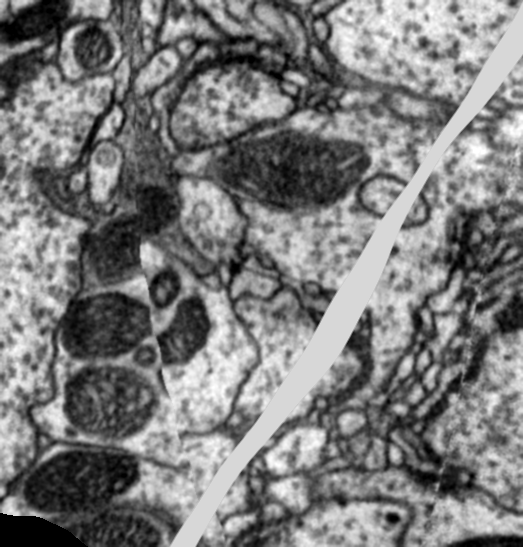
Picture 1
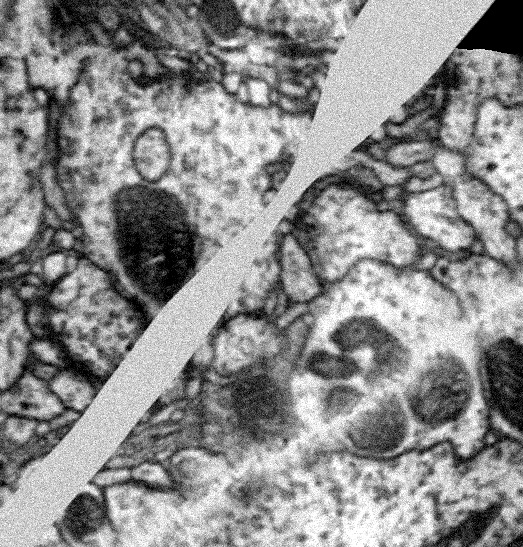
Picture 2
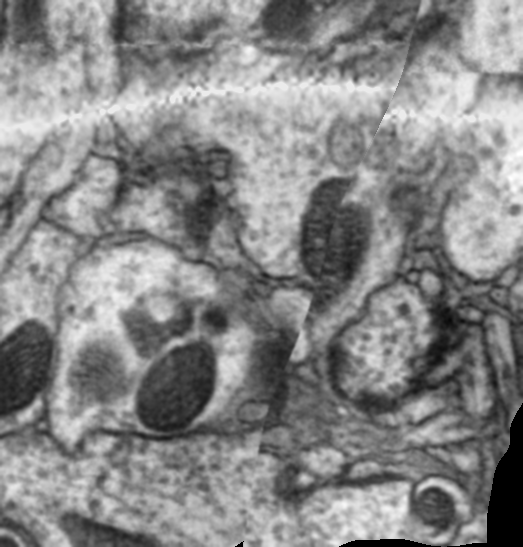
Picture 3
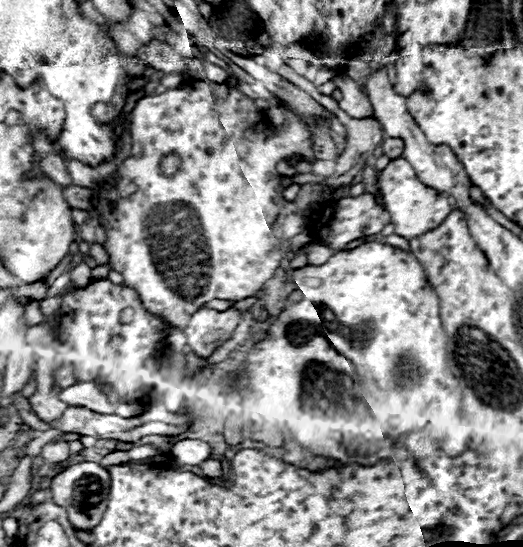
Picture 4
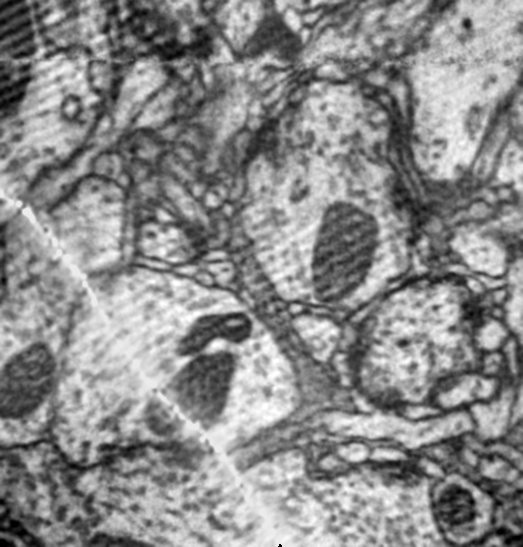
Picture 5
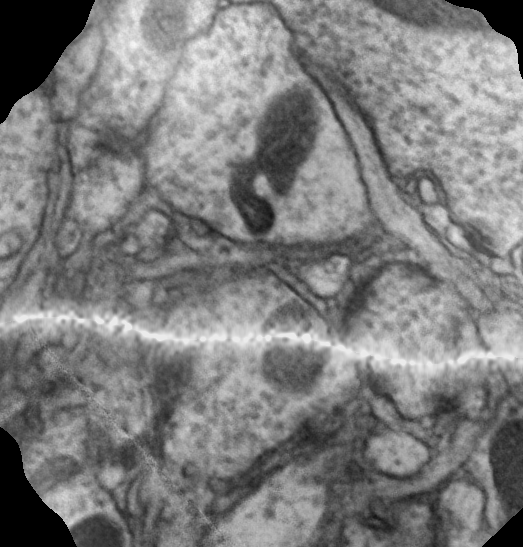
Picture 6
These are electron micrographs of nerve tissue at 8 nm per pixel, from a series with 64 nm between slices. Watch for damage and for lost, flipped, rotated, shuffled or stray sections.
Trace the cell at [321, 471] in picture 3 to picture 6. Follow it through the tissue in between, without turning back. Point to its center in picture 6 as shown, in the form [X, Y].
[436, 216]

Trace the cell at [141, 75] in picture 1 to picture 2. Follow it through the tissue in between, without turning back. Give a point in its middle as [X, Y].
[75, 389]

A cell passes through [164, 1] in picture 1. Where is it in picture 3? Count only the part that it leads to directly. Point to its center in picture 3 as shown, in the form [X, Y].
[465, 458]

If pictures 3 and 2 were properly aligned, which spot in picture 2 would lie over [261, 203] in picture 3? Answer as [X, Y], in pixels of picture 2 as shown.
[239, 215]

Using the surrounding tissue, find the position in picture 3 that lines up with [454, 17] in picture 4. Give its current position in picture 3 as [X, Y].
[59, 11]

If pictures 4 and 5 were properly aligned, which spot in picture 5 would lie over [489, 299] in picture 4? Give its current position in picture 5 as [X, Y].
[11, 315]

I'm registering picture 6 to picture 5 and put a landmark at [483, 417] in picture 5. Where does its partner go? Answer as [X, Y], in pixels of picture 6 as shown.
[499, 337]

